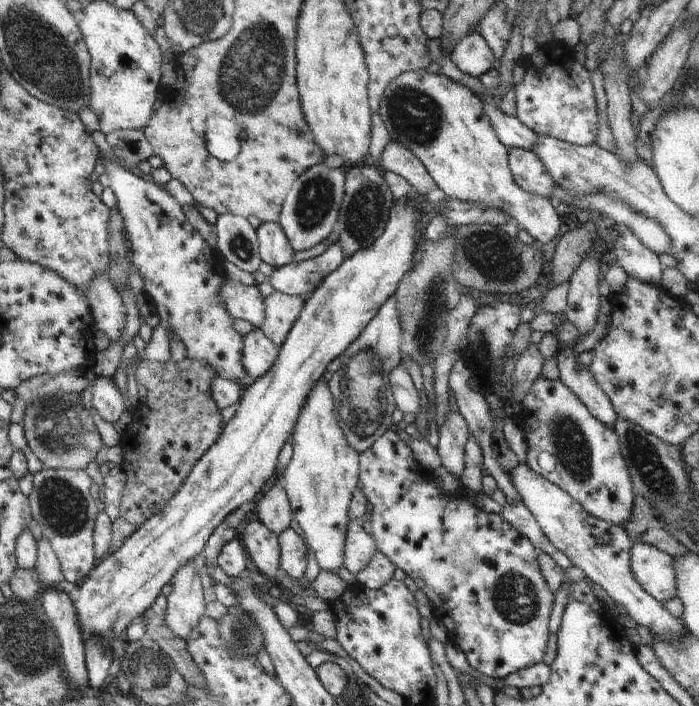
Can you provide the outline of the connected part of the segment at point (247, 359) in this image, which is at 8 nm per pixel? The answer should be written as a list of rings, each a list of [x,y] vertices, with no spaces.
[[[254,328],[243,336],[242,362],[254,380],[272,368],[278,353],[279,348],[259,328]]]

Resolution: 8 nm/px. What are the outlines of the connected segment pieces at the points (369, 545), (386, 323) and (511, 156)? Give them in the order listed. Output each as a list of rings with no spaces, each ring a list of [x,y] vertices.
[[[354,520],[346,529],[343,566],[352,574],[357,575],[369,563],[370,557],[378,551],[373,536],[364,531],[364,527]]]
[[[394,294],[379,308],[378,314],[366,325],[360,336],[341,354],[340,358],[343,360],[342,369],[336,371],[328,383],[336,416],[338,416],[338,420],[344,422],[342,424],[342,432],[346,434],[346,438],[348,438],[348,434],[356,438],[358,444],[350,442],[350,446],[353,446],[359,454],[368,450],[388,429],[393,429],[391,416],[397,406],[389,385],[389,376],[390,371],[396,365],[402,363],[399,355],[400,343],[401,324]]]
[[[511,148],[507,157],[514,182],[519,187],[528,194],[551,198],[555,189],[554,179],[532,151]]]

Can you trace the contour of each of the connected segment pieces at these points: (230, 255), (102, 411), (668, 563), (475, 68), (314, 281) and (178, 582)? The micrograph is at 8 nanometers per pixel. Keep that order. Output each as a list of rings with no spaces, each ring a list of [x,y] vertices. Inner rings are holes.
[[[232,213],[218,215],[214,228],[217,234],[215,252],[219,259],[229,260],[238,268],[254,274],[263,260],[257,230],[248,219]]]
[[[98,377],[90,386],[92,392],[92,406],[98,414],[113,424],[126,410],[124,396],[118,391],[111,377]]]
[[[634,542],[630,570],[636,582],[658,602],[664,603],[676,596],[677,576],[674,574],[673,558],[664,551],[646,543]]]
[[[474,33],[468,34],[455,44],[451,59],[462,72],[480,78],[493,68],[495,56],[484,37]]]
[[[336,240],[329,242],[326,251],[320,256],[275,268],[267,281],[275,291],[306,298],[344,259],[344,251]]]
[[[193,560],[179,566],[172,577],[172,591],[167,596],[164,614],[169,629],[184,640],[196,628],[206,610],[200,575],[192,563]]]

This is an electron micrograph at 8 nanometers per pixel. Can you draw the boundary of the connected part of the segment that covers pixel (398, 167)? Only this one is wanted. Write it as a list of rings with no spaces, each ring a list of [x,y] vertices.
[[[389,141],[377,163],[383,171],[390,171],[401,176],[411,184],[417,194],[426,197],[436,184],[428,174],[426,167],[405,146]]]

